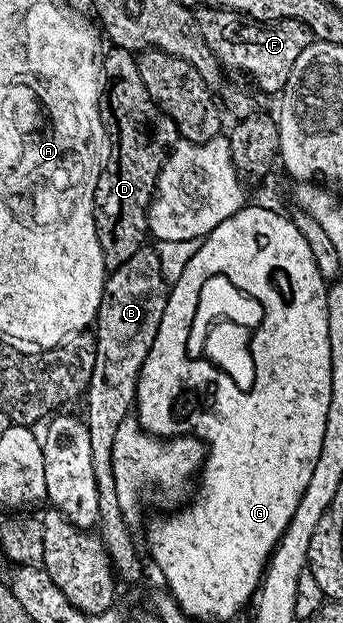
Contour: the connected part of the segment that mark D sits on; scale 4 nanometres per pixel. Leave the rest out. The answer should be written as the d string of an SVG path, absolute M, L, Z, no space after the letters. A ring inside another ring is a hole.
M121 48L110 50L101 59L101 122L105 124L105 136L109 138L109 156L95 187L93 214L105 268L112 271L123 267L123 263L127 263L127 259L146 244L145 237L150 236L149 204L157 190L159 171L179 138L173 120L157 106L151 95L147 95L147 87L143 87L143 79L139 79L136 56Z

